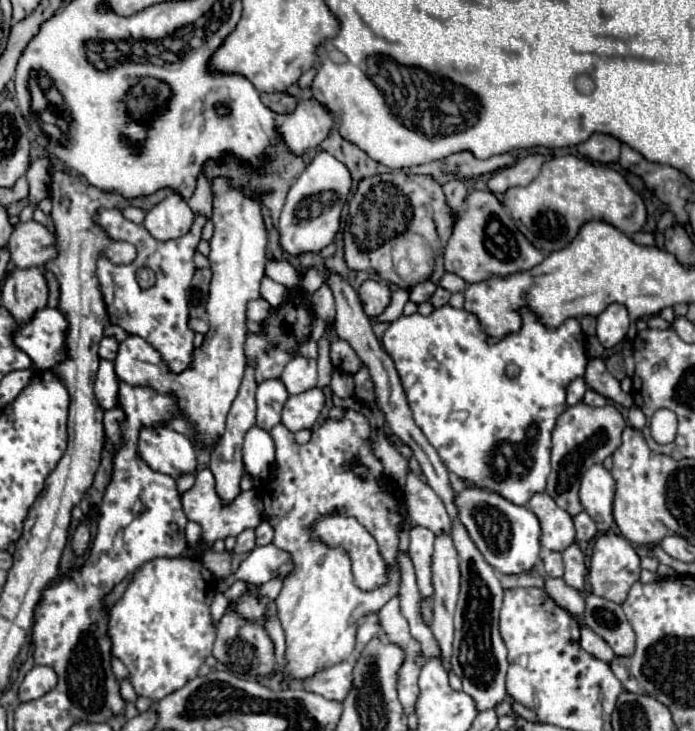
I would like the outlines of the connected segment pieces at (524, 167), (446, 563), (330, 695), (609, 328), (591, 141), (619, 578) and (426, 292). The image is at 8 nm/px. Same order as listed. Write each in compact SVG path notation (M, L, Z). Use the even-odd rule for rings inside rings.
M528 154L526 158L518 160L514 166L494 172L494 176L488 180L488 188L494 194L504 194L512 186L526 186L538 176L538 170L546 160L550 160L550 156Z
M442 534L436 538L434 544L434 556L432 556L432 582L434 582L434 620L432 620L432 632L434 638L438 638L438 646L442 650L442 666L446 672L452 672L450 654L452 654L452 638L454 638L454 606L460 592L460 570L458 570L458 554L454 550L452 538L448 534Z
M340 662L336 666L320 670L310 680L304 680L302 686L328 700L344 700L352 686L352 664Z
M610 304L600 316L598 316L598 328L596 328L596 336L602 342L602 346L606 350L618 346L624 342L626 332L630 326L630 318L628 312L622 304Z
M592 134L586 142L578 144L578 152L594 162L610 164L616 162L620 156L620 140L608 134Z
M598 534L592 546L592 558L590 558L590 586L592 592L596 596L614 600L614 602L622 602L628 588L640 578L640 556L636 554L636 550L632 548L632 544L620 536L620 534Z
M430 280L420 282L420 284L416 284L416 286L412 286L412 288L410 288L410 300L412 300L414 304L428 302L428 300L432 298L434 290L436 290L436 284L434 284L434 282L430 282Z

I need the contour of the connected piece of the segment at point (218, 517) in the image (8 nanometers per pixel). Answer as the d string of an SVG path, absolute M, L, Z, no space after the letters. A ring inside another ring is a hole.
M208 468L196 472L194 486L190 490L186 490L180 496L180 500L182 500L182 508L184 508L184 514L188 516L188 520L194 520L202 526L202 536L206 540L206 546L196 548L196 552L204 552L206 548L212 546L214 540L220 540L220 538L226 538L226 536L238 536L246 528L256 528L262 522L262 500L258 498L258 494L254 490L240 492L238 498L234 498L234 502L222 506L222 500L216 494L216 488L214 488L214 476Z

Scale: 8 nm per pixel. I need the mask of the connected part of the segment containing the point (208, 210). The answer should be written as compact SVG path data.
M200 172L198 182L196 182L196 190L194 194L188 198L188 206L194 212L202 212L208 218L212 216L212 192L210 192L210 180L206 178L204 172Z

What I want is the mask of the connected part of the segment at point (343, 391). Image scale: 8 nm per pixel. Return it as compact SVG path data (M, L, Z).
M334 370L332 374L332 384L330 388L334 390L334 394L338 394L340 398L348 398L354 394L354 380L350 374L346 372L340 372L340 370Z

